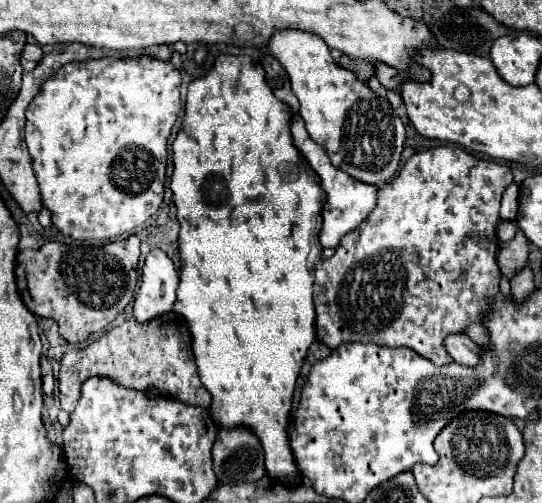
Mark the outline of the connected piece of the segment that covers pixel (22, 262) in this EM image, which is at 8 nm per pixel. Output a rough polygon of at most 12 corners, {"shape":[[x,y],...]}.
{"shape":[[140,239],[50,241],[18,293],[78,345],[134,299]]}

